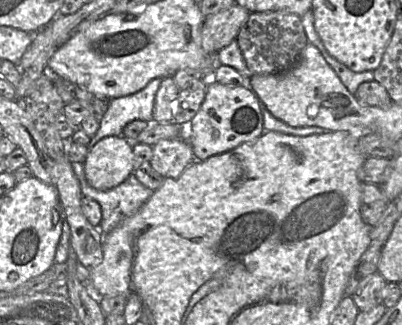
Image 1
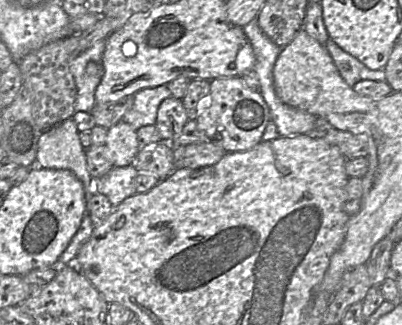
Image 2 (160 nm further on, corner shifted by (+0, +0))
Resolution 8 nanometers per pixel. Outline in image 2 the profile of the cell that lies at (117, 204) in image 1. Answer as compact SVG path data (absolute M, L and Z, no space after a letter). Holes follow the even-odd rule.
M133 164L113 167L102 177L94 178L94 191L107 196L114 209L124 199L136 193L135 178L137 173Z

